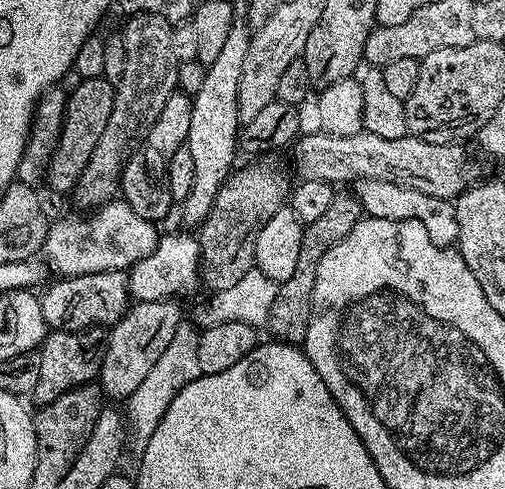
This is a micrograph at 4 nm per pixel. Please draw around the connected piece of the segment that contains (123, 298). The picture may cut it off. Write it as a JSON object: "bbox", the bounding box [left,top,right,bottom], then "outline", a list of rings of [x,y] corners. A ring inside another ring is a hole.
{"bbox":[40,270,131,331],"outline":[[[119,270],[103,271],[97,274],[79,274],[77,277],[57,279],[46,293],[40,294],[43,307],[43,319],[49,324],[50,330],[79,331],[80,329],[95,329],[98,327],[112,327],[124,314],[131,304],[129,295],[129,279]]]}

